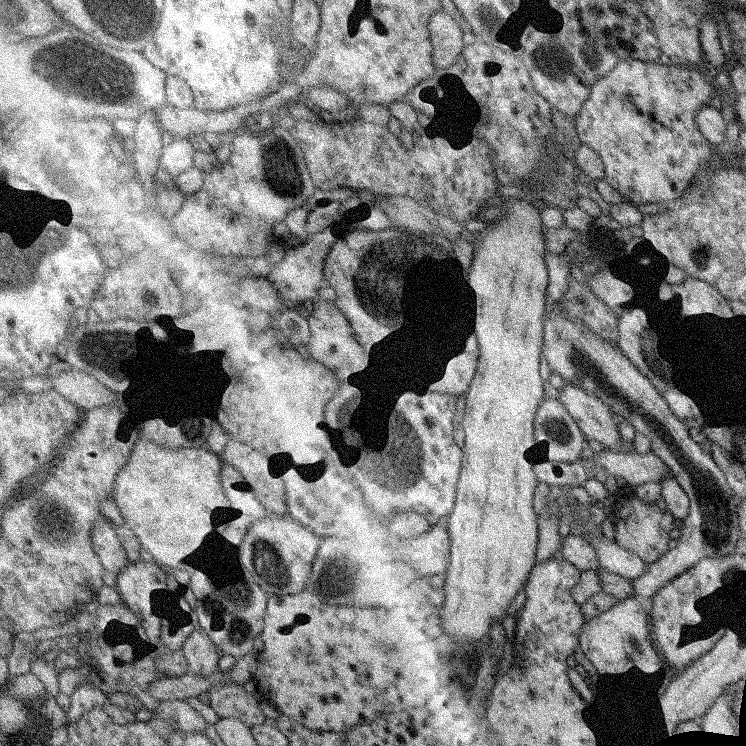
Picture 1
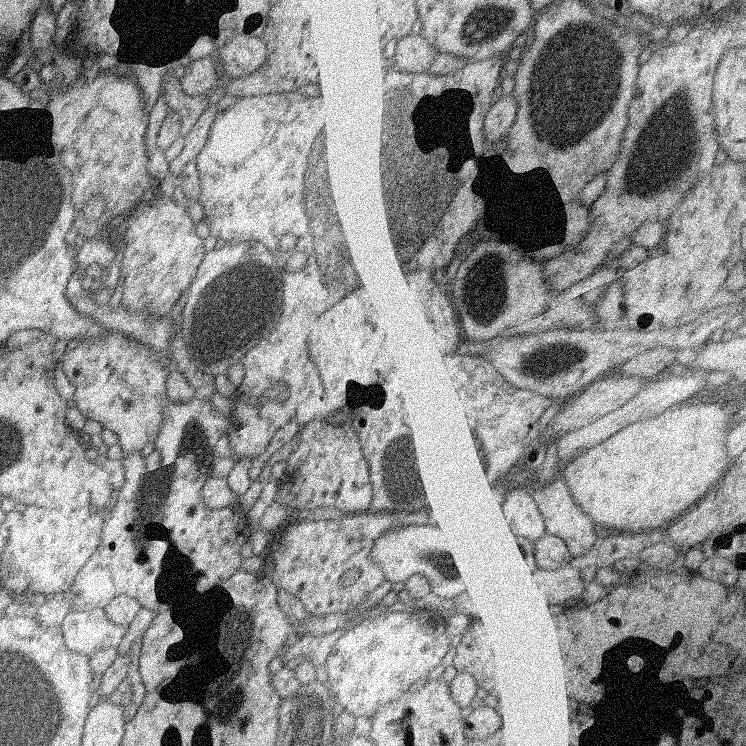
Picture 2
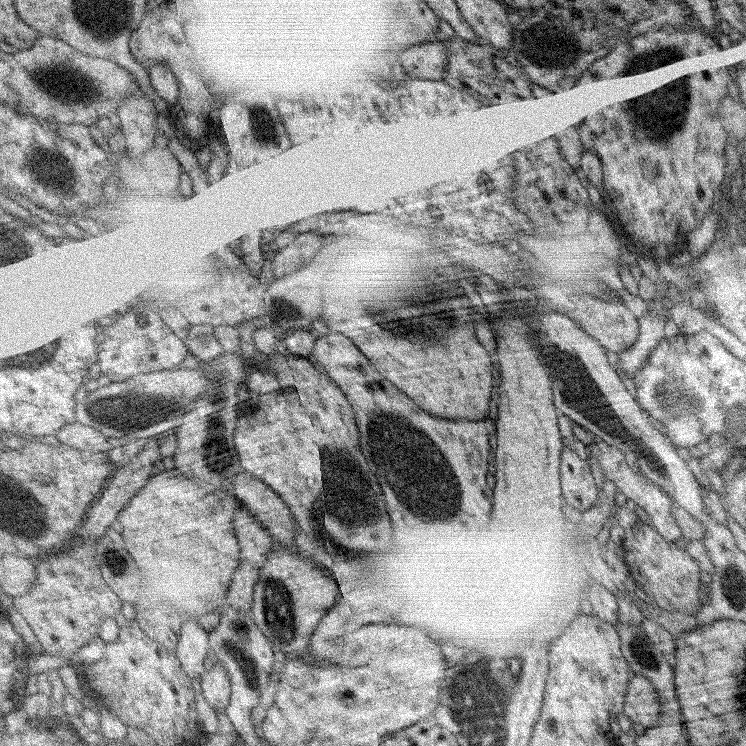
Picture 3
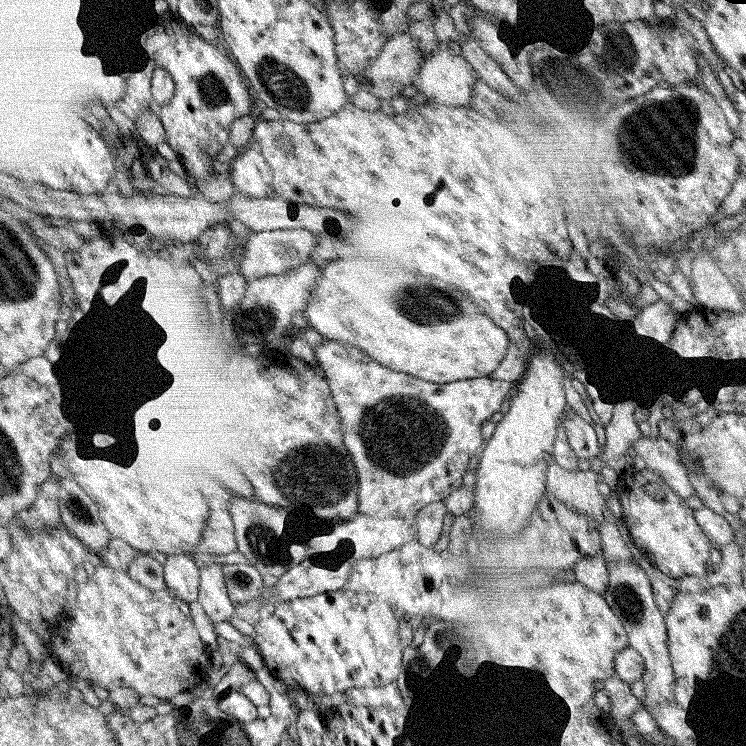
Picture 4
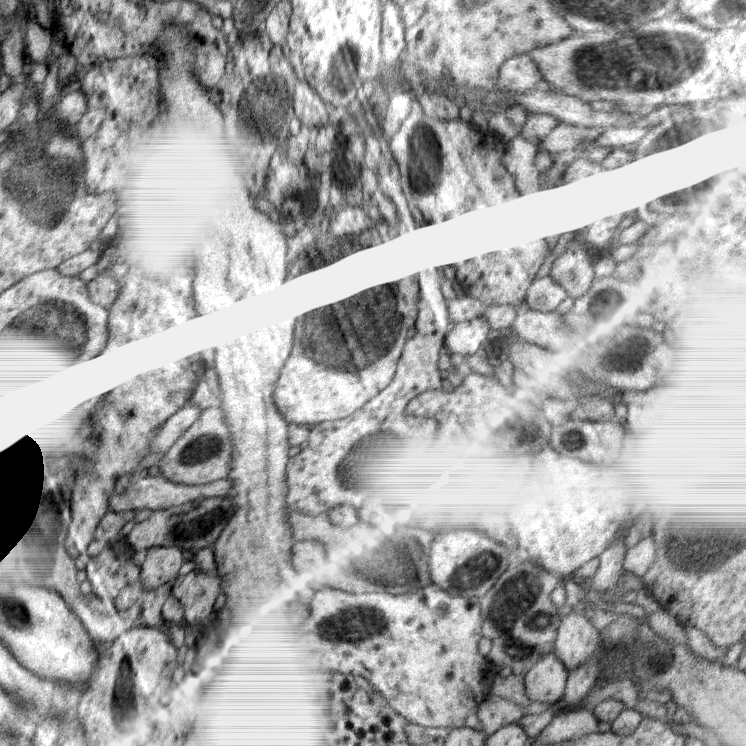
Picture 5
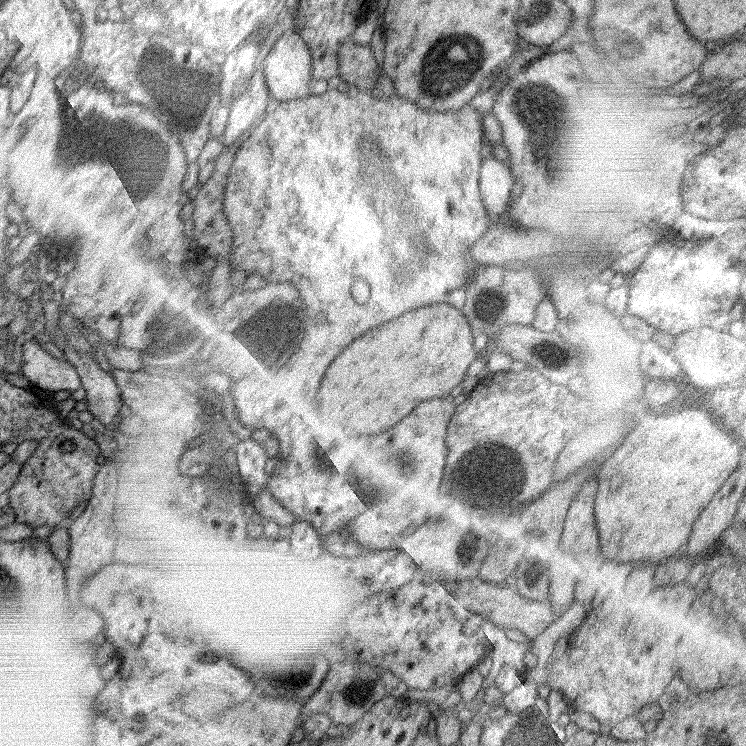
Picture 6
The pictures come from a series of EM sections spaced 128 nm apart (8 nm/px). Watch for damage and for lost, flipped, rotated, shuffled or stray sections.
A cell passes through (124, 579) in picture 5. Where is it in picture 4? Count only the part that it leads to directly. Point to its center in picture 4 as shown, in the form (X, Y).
(669, 537)

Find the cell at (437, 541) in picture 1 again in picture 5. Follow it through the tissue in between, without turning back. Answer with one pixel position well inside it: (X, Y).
(306, 556)

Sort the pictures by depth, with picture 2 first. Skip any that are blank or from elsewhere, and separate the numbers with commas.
2, 6, 4, 3, 1, 5

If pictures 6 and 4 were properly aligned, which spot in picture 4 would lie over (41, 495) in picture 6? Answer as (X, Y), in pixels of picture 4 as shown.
(682, 547)

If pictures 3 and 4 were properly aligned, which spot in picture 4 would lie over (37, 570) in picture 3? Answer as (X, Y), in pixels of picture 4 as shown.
(8, 527)

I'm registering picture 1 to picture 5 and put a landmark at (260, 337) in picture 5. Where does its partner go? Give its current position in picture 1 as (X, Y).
(500, 300)

